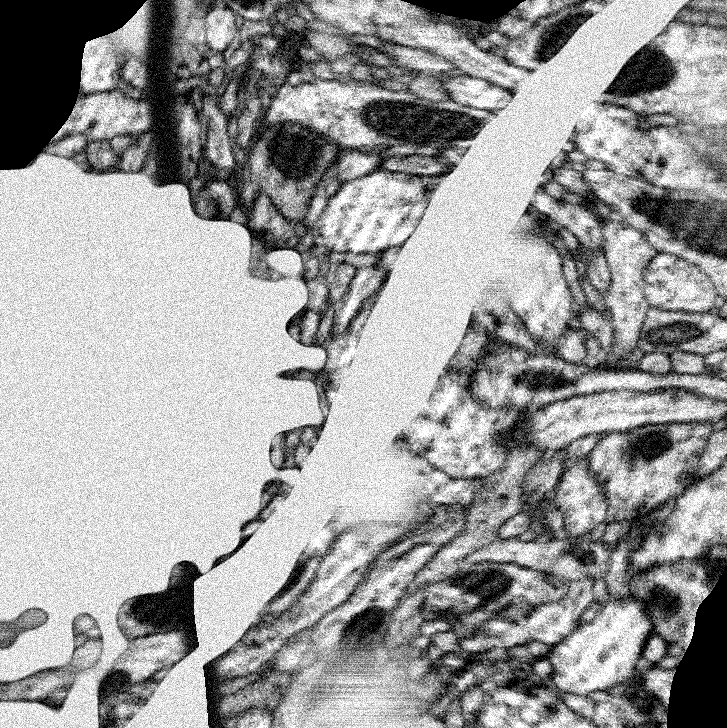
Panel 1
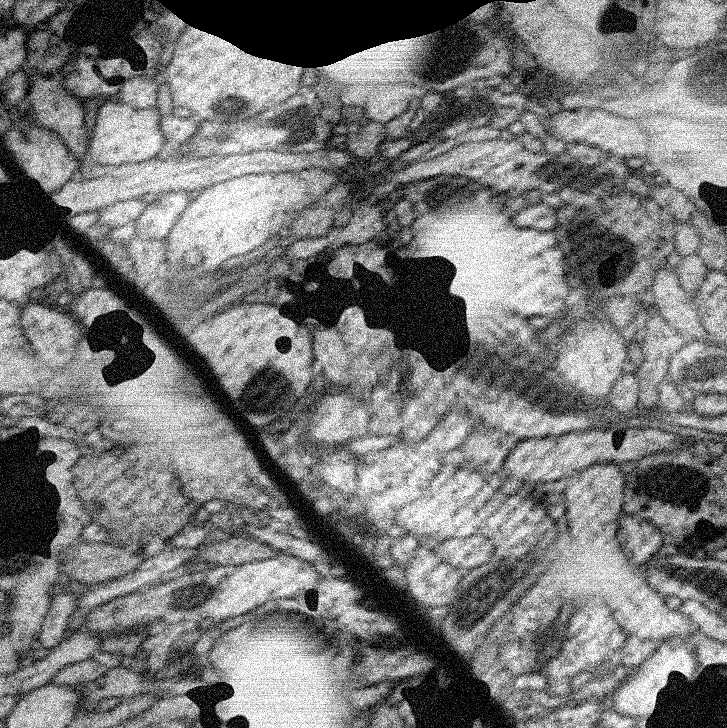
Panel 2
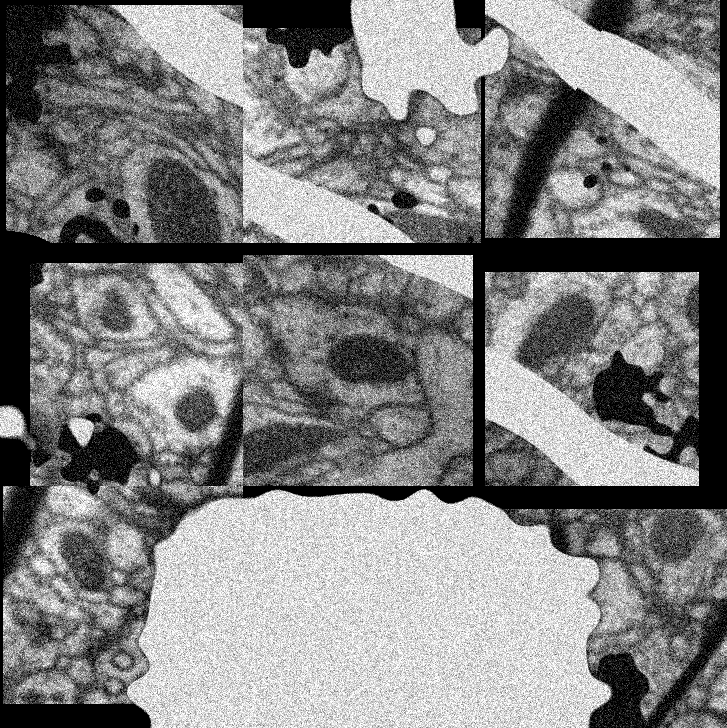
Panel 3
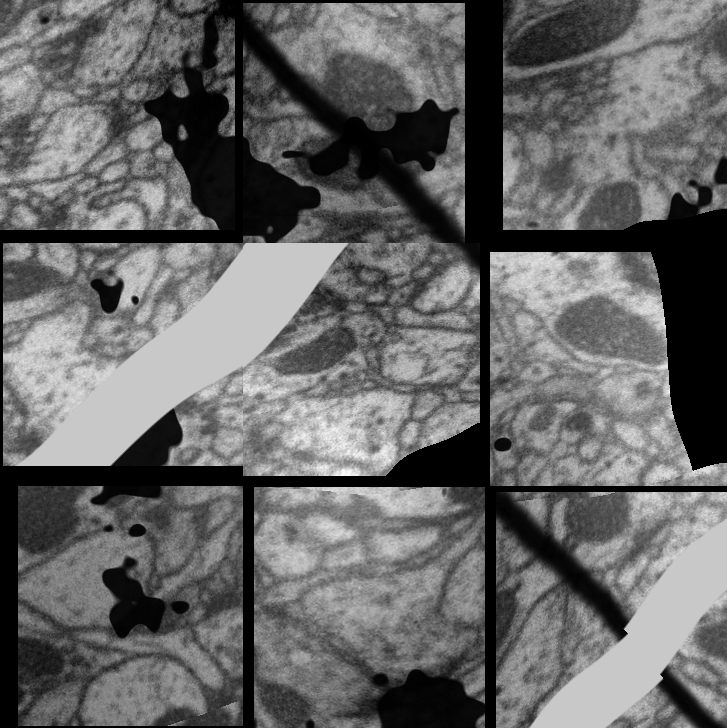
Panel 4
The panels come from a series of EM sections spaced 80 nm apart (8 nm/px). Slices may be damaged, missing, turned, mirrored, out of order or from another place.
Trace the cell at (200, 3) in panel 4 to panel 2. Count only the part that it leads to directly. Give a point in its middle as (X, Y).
(561, 458)

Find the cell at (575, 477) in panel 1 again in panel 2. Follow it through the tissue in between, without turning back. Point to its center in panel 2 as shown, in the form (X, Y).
(640, 540)

